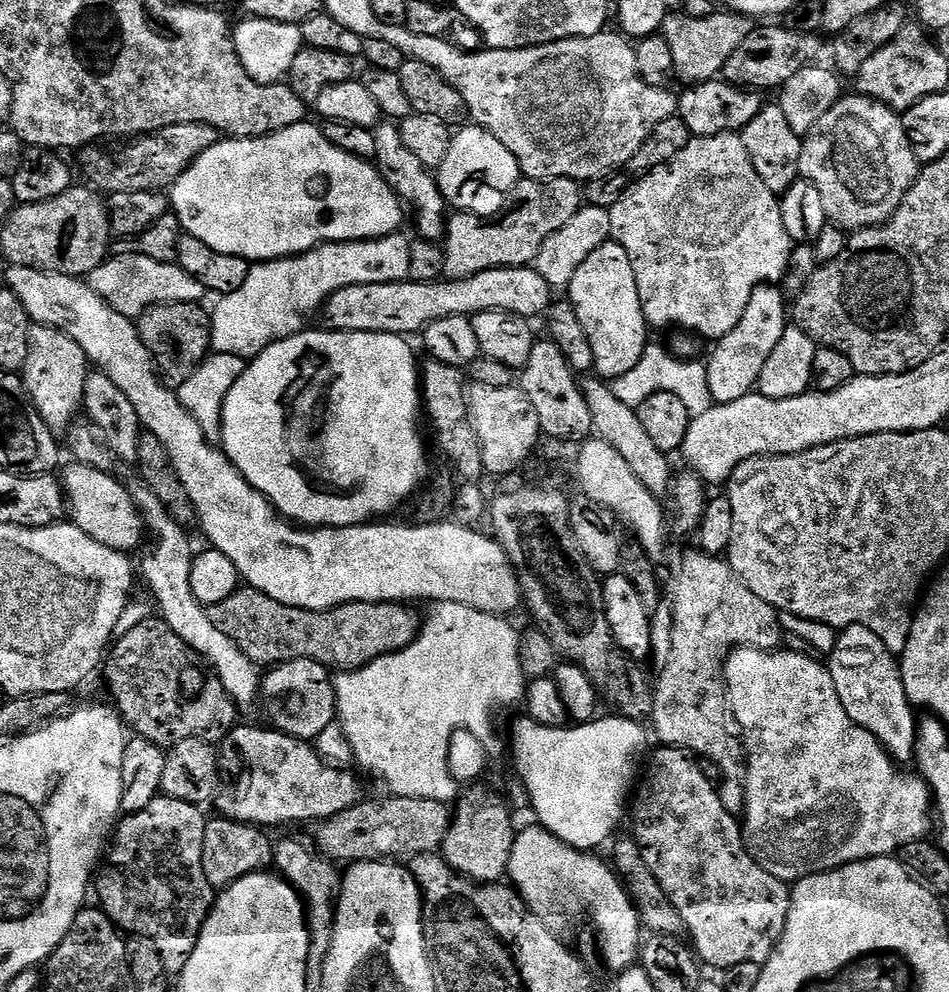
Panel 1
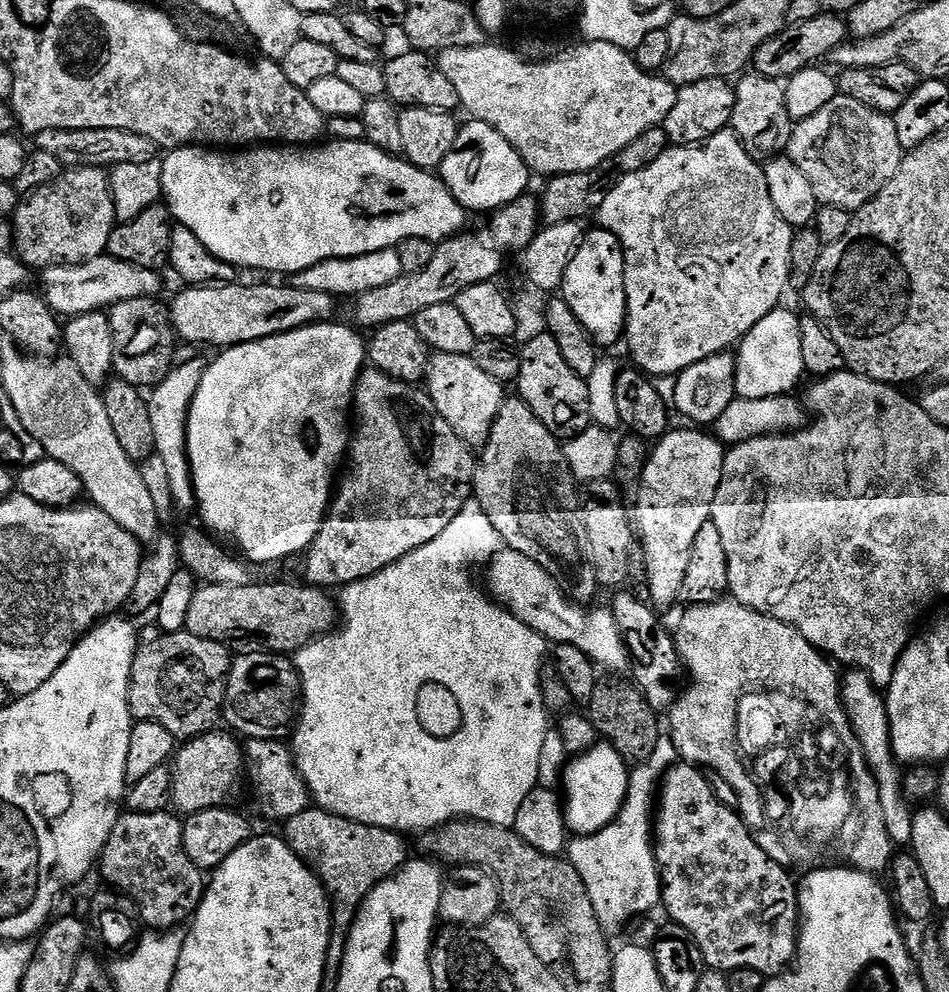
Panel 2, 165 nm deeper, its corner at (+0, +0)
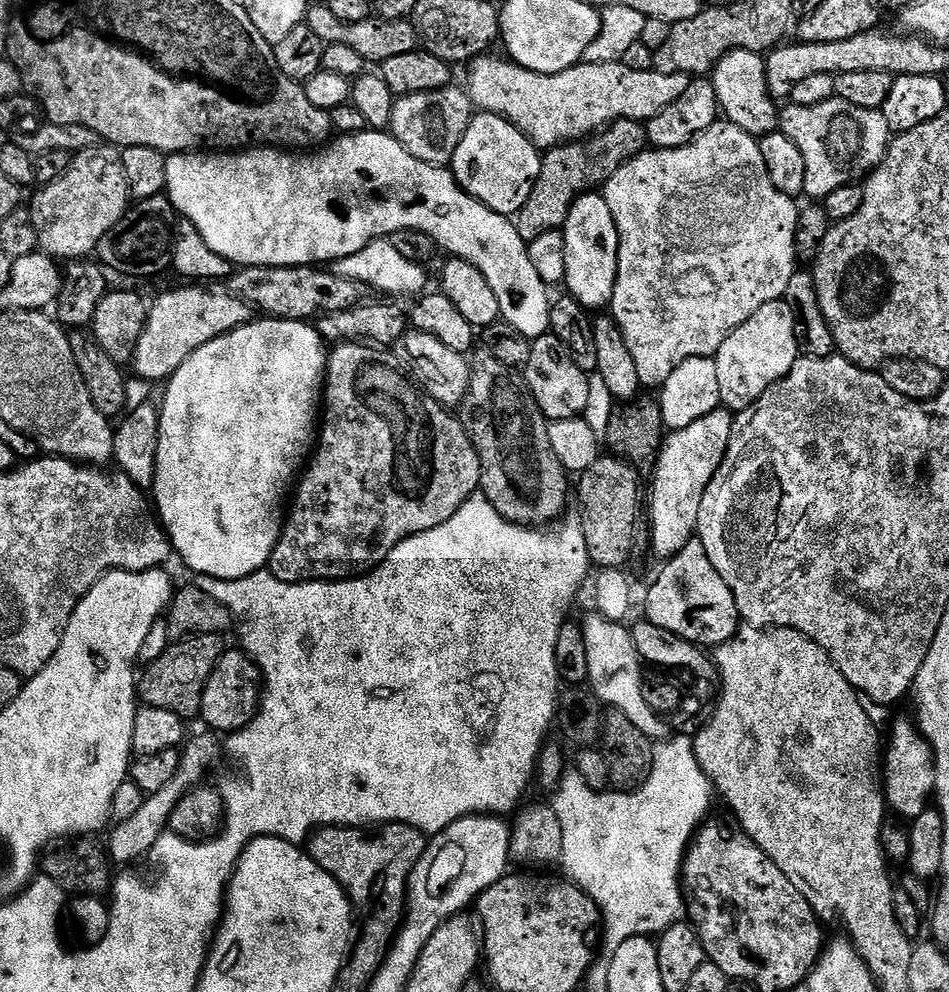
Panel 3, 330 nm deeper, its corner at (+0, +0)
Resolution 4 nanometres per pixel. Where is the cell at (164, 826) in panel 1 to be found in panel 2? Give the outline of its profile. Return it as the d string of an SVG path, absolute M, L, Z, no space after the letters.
M168 810L154 814L125 811L116 819L114 830L98 861L98 872L104 875L104 880L108 883L105 885L119 890L132 899L140 911L141 921L152 930L176 930L187 925L204 901L206 876L201 869L194 866L194 862L190 862L182 846L183 829L181 817Z

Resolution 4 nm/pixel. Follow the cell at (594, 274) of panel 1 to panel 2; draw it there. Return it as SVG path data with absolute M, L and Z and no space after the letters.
M599 226L581 239L576 247L570 270L566 270L562 285L562 298L574 310L578 322L586 326L597 345L621 343L628 323L626 310L626 278L624 277L624 251L620 240L612 232Z

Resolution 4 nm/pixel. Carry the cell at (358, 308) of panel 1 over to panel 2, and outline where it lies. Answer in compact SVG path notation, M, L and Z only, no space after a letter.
M221 284L219 286L188 286L170 303L172 330L181 341L188 344L209 344L215 350L233 348L235 344L249 344L255 340L265 340L278 334L308 328L317 322L328 322L336 312L337 297L317 288L297 288L288 284Z

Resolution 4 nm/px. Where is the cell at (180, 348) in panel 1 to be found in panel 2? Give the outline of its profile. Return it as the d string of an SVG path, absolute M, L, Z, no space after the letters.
M143 296L126 302L118 302L112 305L108 312L110 330L114 334L114 372L119 379L130 382L141 390L152 390L157 384L162 383L169 371L174 367L172 355L176 352L178 337L172 330L172 317L169 309L160 305L156 298Z

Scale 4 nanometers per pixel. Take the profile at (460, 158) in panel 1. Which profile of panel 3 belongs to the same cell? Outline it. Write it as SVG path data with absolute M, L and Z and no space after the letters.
M480 112L473 115L466 134L462 134L462 142L458 142L458 150L454 150L450 171L460 183L460 187L478 202L498 214L512 218L522 210L526 198L530 198L530 190L534 190L534 182L540 173L541 159L541 149L528 140L522 130L515 128L506 118L496 116L492 112Z

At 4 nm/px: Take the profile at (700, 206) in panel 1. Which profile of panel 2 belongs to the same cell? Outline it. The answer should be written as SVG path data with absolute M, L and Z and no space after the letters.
M725 130L714 134L703 144L695 146L669 146L658 158L658 162L650 162L646 170L626 172L619 177L620 181L613 183L606 194L606 202L602 202L600 209L594 213L599 227L614 233L620 240L624 251L624 277L626 278L626 310L628 323L626 325L626 344L636 359L635 367L652 378L664 376L677 377L690 366L702 362L720 352L728 352L739 345L744 335L752 329L766 314L781 307L780 300L788 288L790 274L790 242L793 229L774 210L774 202L770 202L770 190L766 186L763 167L754 159L753 153L744 149L744 143L739 140L735 132Z

